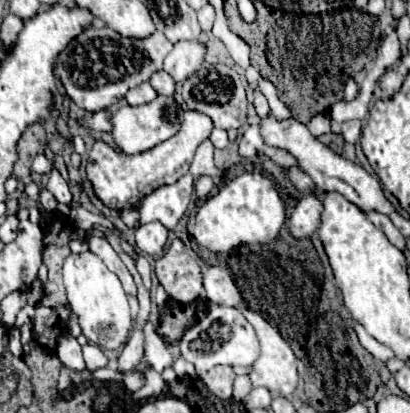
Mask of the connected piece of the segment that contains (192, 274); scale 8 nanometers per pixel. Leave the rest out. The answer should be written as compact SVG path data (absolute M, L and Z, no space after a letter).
M175 238L169 250L157 258L155 274L165 292L181 304L189 304L203 294L199 262L189 254L179 238Z

